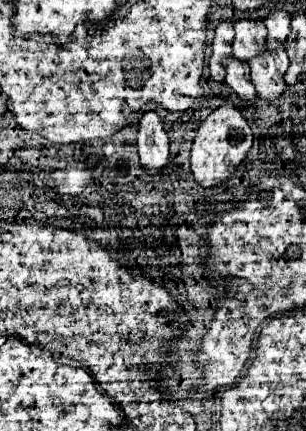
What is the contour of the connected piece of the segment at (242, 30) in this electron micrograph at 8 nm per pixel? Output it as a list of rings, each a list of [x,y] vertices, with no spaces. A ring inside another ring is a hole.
[[[241,18],[233,22],[235,40],[233,40],[233,56],[239,60],[249,60],[261,50],[265,50],[265,24],[259,18]]]

